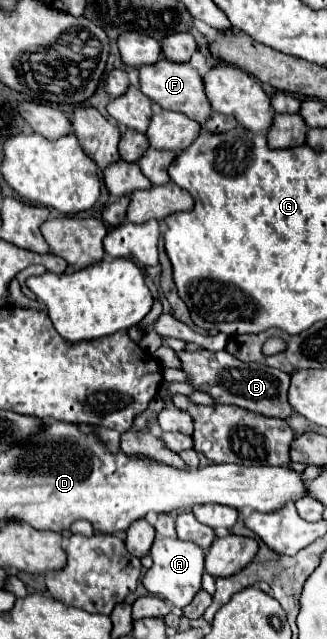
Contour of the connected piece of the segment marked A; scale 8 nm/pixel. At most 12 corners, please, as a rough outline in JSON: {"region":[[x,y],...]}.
{"region":[[157,537],[143,587],[183,609],[201,591],[201,547]]}

